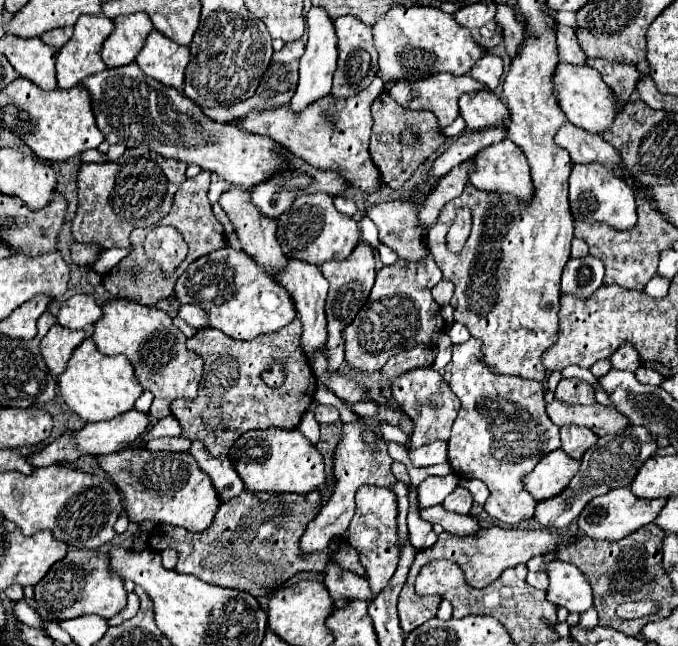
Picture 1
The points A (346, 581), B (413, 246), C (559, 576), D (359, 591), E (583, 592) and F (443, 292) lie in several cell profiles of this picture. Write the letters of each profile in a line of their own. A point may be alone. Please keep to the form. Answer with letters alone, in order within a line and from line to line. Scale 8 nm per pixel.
A D
B
C E
F

